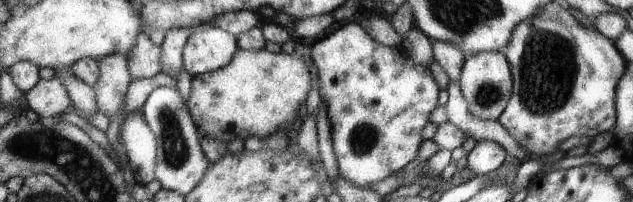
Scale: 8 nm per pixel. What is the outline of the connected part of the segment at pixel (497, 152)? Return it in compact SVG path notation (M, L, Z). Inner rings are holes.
M489 138L478 140L473 148L467 152L467 169L475 176L486 175L502 165L506 151Z

